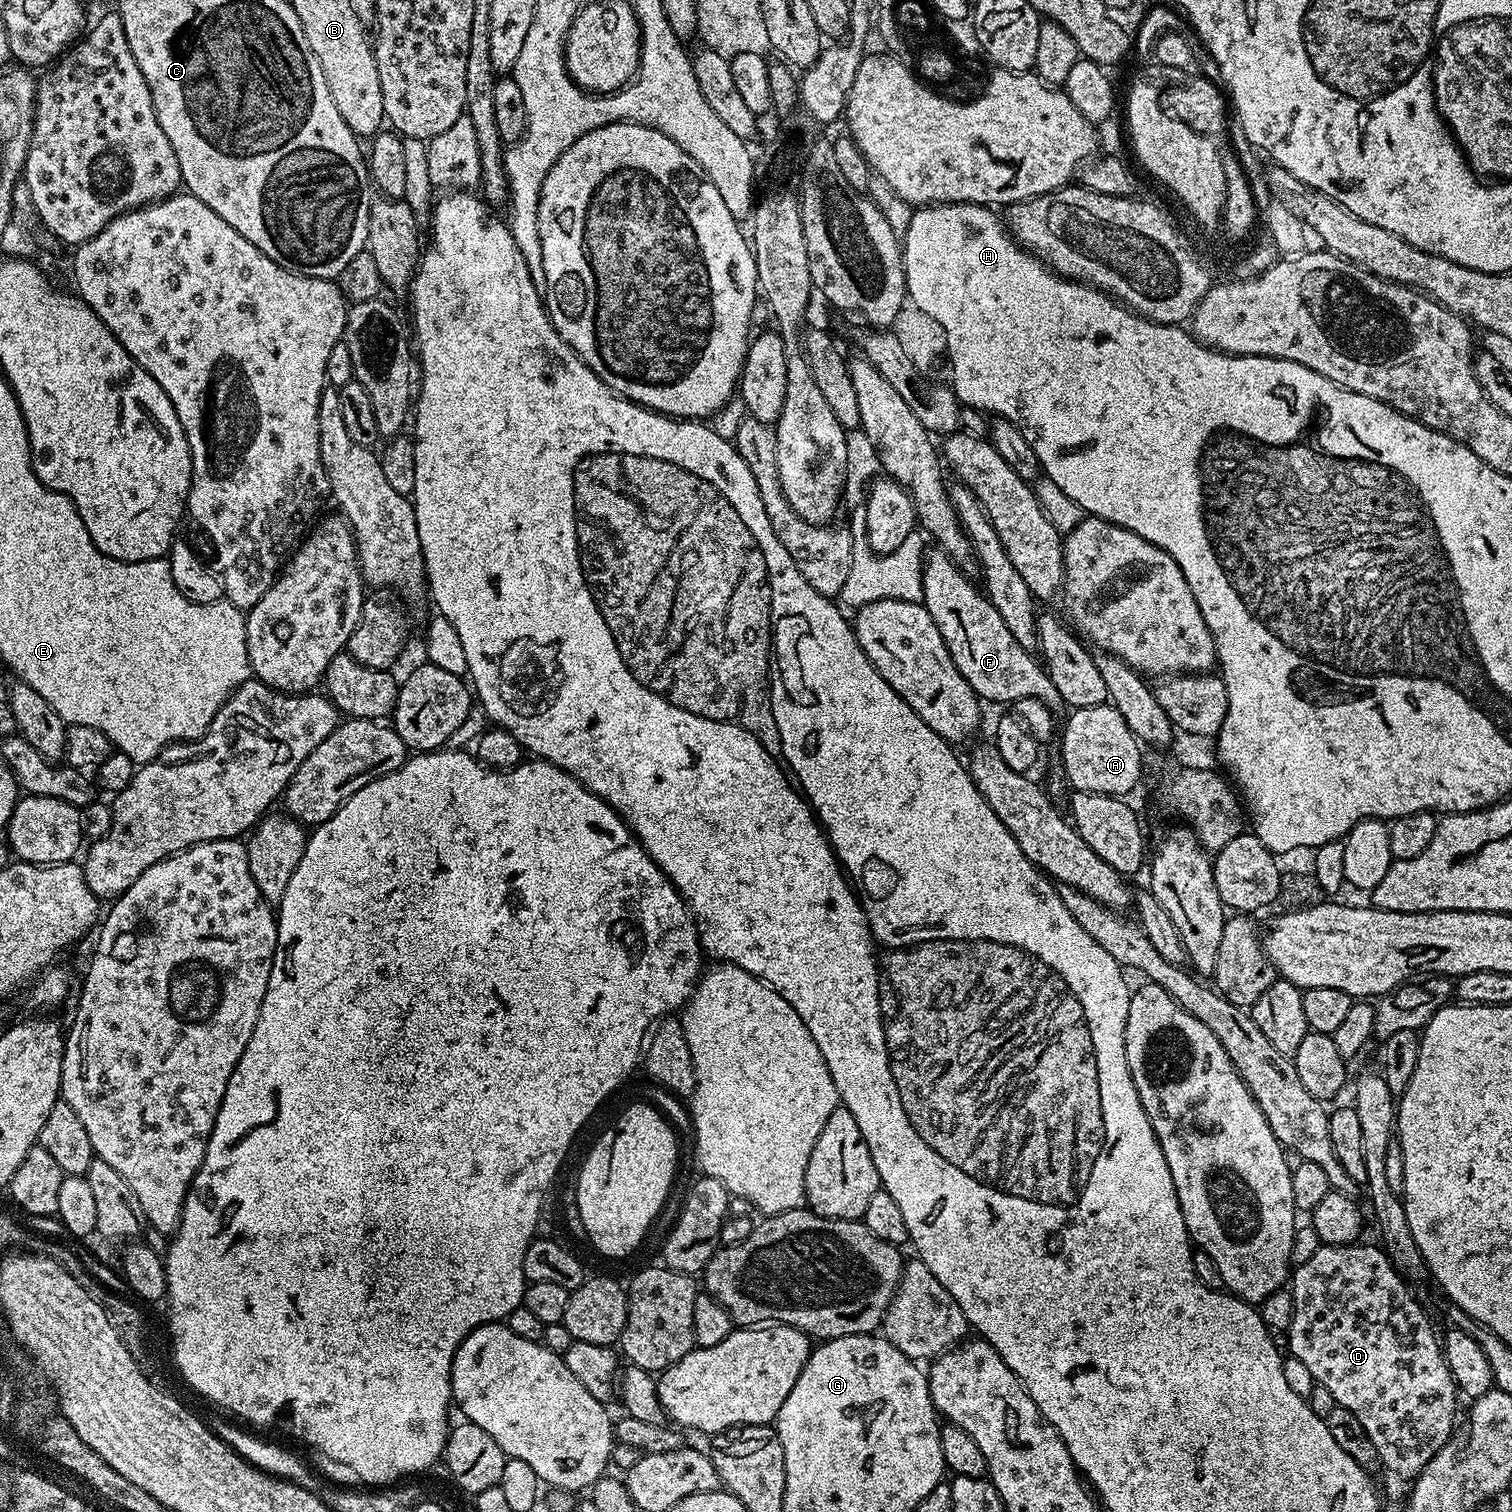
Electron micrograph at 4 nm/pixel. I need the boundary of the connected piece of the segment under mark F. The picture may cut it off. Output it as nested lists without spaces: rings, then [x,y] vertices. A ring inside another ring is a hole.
[[[932,550],[925,555],[922,603],[930,618],[934,618],[934,626],[938,626],[938,634],[942,634],[942,642],[946,642],[946,650],[950,650],[950,658],[954,658],[954,666],[958,666],[962,678],[970,682],[984,702],[1038,698],[1046,702],[1048,708],[1059,709],[1060,695],[1054,690],[1054,682],[1050,682],[1041,661],[1014,642],[1014,634],[1010,634],[987,595],[968,580],[971,579],[946,553]]]

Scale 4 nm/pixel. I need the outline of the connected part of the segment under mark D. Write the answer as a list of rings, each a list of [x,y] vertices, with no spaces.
[[[1364,1243],[1326,1244],[1310,1257],[1310,1262],[1295,1265],[1290,1276],[1292,1321],[1288,1324],[1288,1348],[1336,1399],[1333,1401],[1358,1418],[1362,1430],[1374,1442],[1379,1463],[1396,1476],[1415,1478],[1453,1439],[1458,1389],[1444,1361],[1438,1332],[1436,1336],[1427,1314],[1408,1293],[1409,1285],[1397,1265],[1389,1260],[1383,1247]]]

